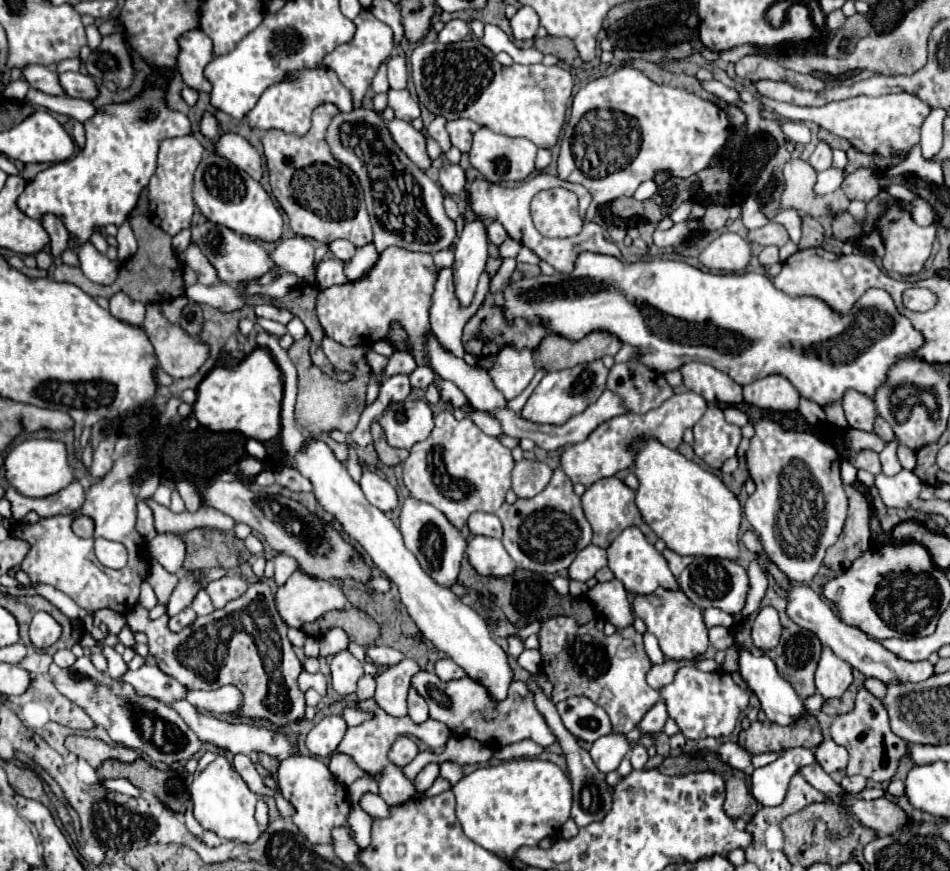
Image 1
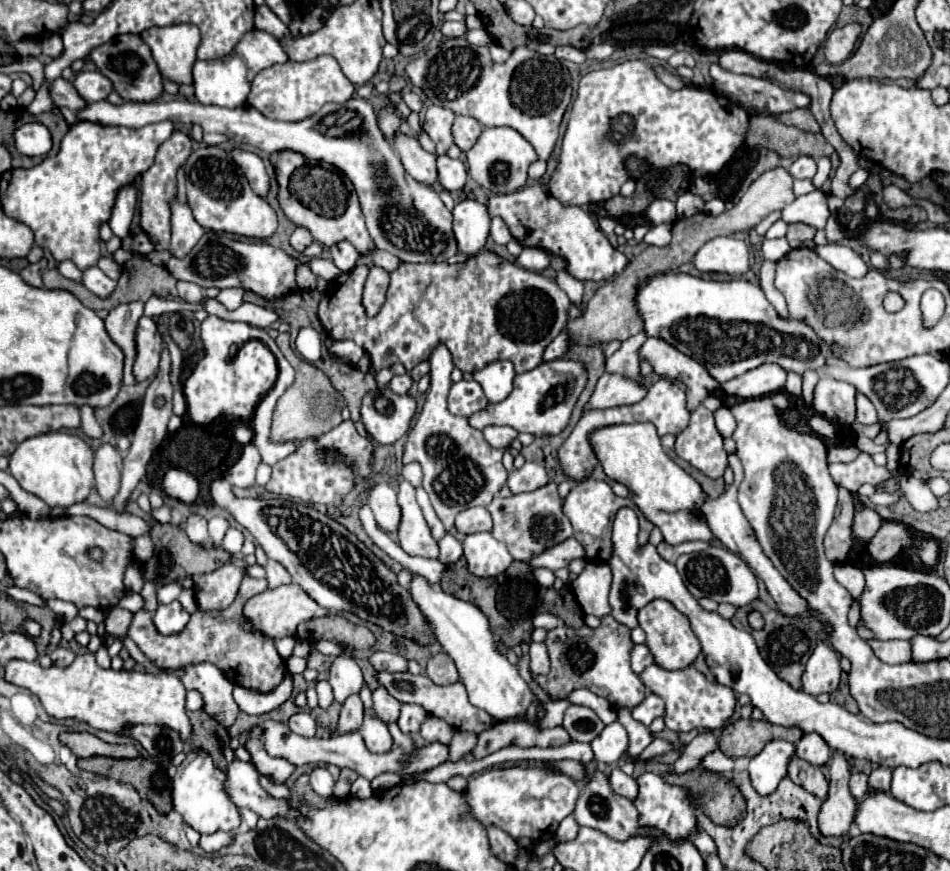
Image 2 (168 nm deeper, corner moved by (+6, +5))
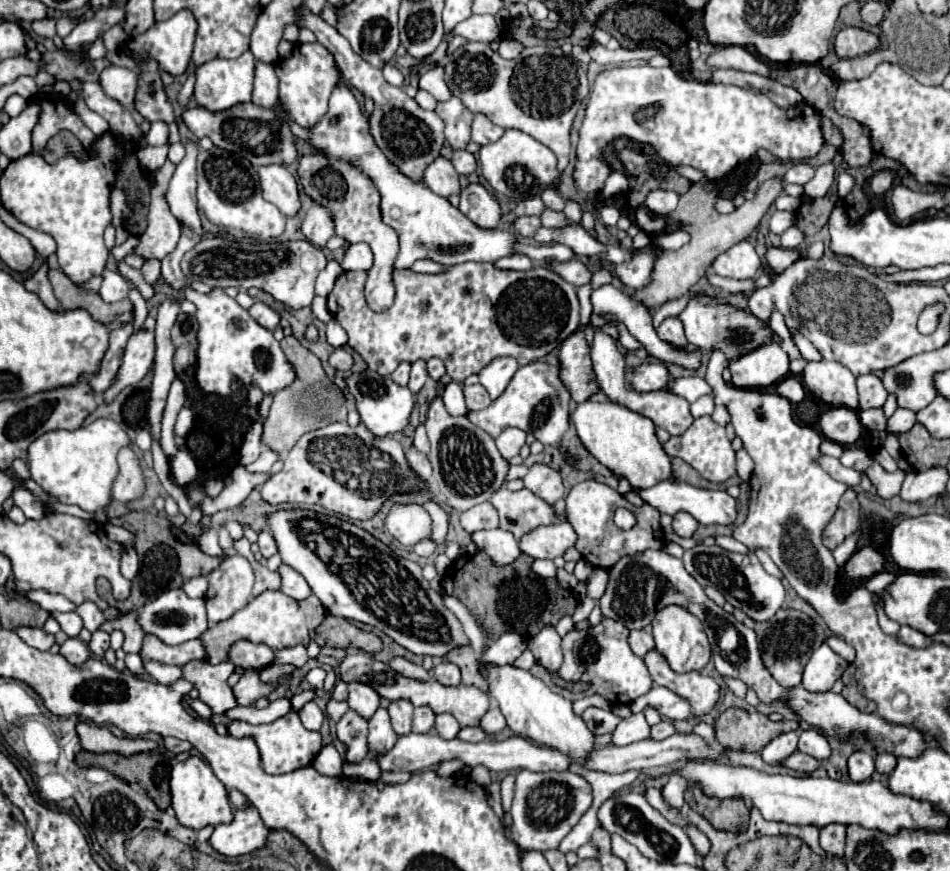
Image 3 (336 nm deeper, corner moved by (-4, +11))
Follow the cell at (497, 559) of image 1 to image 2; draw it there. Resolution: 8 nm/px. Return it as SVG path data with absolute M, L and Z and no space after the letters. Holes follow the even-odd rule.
M472 533L464 539L464 557L468 571L476 577L496 577L514 561L506 545L496 541L492 533Z

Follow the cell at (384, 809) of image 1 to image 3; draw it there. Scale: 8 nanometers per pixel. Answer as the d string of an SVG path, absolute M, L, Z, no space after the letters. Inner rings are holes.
M348 711L336 725L336 737L346 745L346 759L350 763L358 763L366 757L366 735L368 735L368 721L360 719L356 711Z

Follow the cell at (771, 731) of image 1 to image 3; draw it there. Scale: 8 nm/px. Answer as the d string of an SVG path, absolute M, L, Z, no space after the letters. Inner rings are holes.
M726 709L714 723L716 741L734 751L760 751L776 735L798 729L796 721L770 721L762 713L748 713L744 709Z

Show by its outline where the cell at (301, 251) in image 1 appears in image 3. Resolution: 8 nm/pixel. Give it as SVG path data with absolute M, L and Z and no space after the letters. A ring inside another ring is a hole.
M312 205L312 209L302 221L302 233L310 243L324 247L328 239L334 235L334 219L330 217L330 213L332 211L324 205Z

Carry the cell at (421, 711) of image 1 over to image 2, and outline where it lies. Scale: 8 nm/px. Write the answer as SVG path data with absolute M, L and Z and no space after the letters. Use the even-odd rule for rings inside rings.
M404 703L400 709L400 717L398 717L398 727L402 729L402 733L414 733L420 729L422 721L428 717L428 713L414 703Z

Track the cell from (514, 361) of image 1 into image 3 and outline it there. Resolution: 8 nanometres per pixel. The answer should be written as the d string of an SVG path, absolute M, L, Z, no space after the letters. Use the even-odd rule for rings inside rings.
M500 357L500 359L494 359L490 365L486 365L482 371L480 371L480 385L488 391L490 399L498 399L508 381L512 379L512 375L518 371L518 363L516 359L512 357Z

